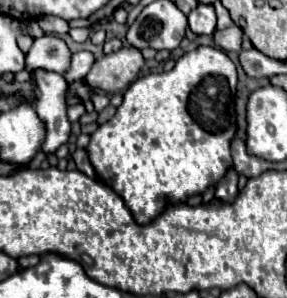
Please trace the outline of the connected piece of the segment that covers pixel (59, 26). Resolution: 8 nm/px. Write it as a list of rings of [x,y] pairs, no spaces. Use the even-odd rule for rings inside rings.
[[[43,16],[37,22],[46,34],[65,34],[70,30],[68,21],[56,16]]]

